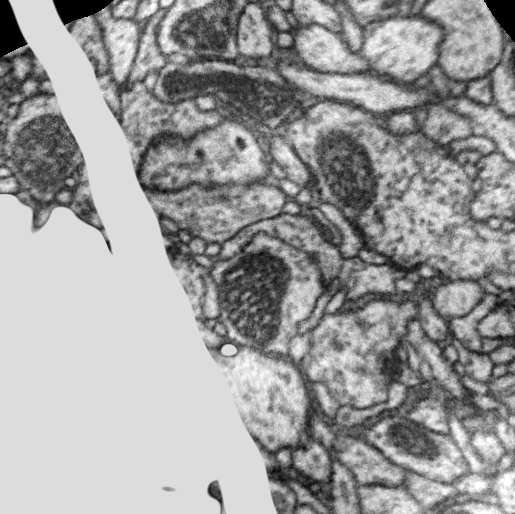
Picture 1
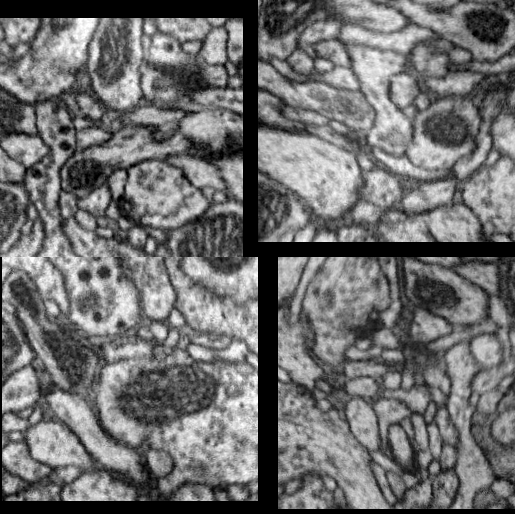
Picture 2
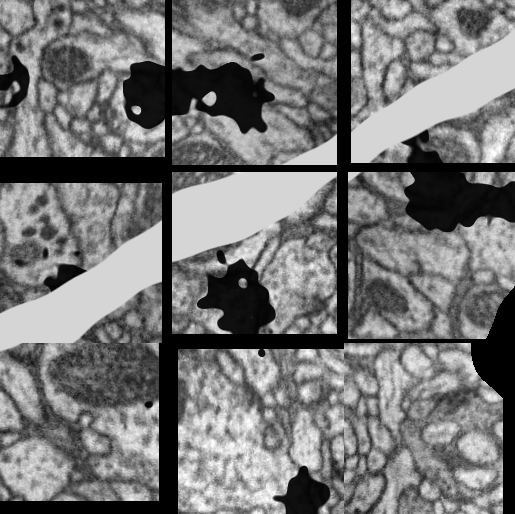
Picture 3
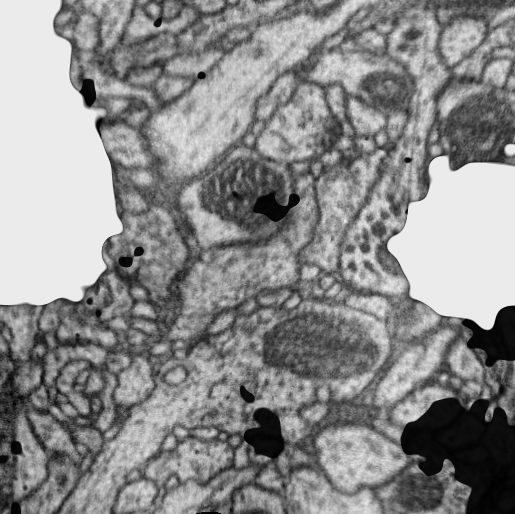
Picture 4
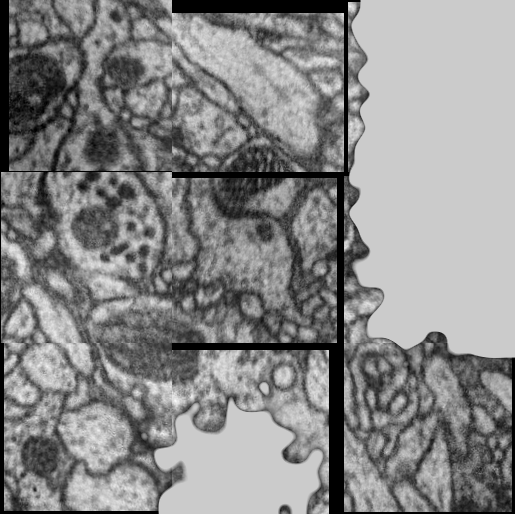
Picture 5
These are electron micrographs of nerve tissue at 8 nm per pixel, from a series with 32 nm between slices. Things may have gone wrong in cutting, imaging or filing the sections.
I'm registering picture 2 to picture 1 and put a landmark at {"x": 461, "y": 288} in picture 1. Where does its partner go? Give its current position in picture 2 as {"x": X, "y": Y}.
{"x": 356, "y": 427}

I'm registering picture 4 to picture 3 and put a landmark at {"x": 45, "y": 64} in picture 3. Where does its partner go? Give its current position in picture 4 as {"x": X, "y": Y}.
{"x": 406, "y": 92}

